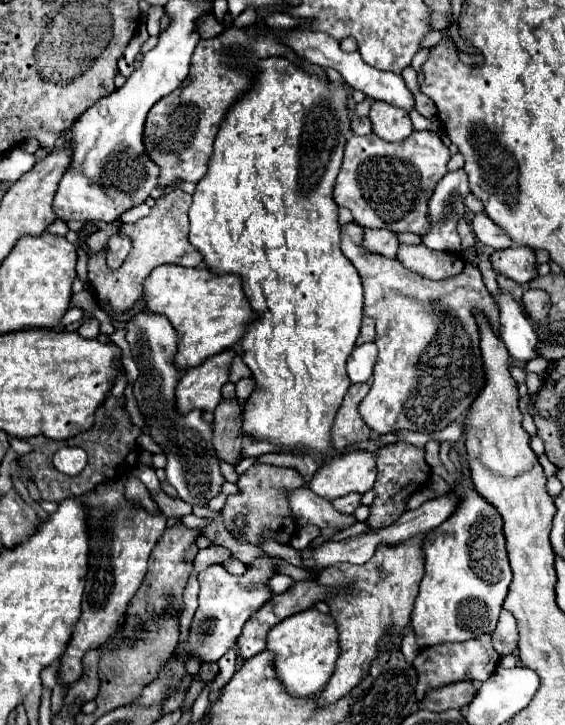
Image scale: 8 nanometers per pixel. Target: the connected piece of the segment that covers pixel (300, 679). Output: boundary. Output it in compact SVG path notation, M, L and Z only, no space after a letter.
M310 608L274 626L274 630L270 630L268 634L266 648L274 652L274 672L286 692L292 698L308 698L318 694L334 672L334 664L338 658L338 632L332 616Z

